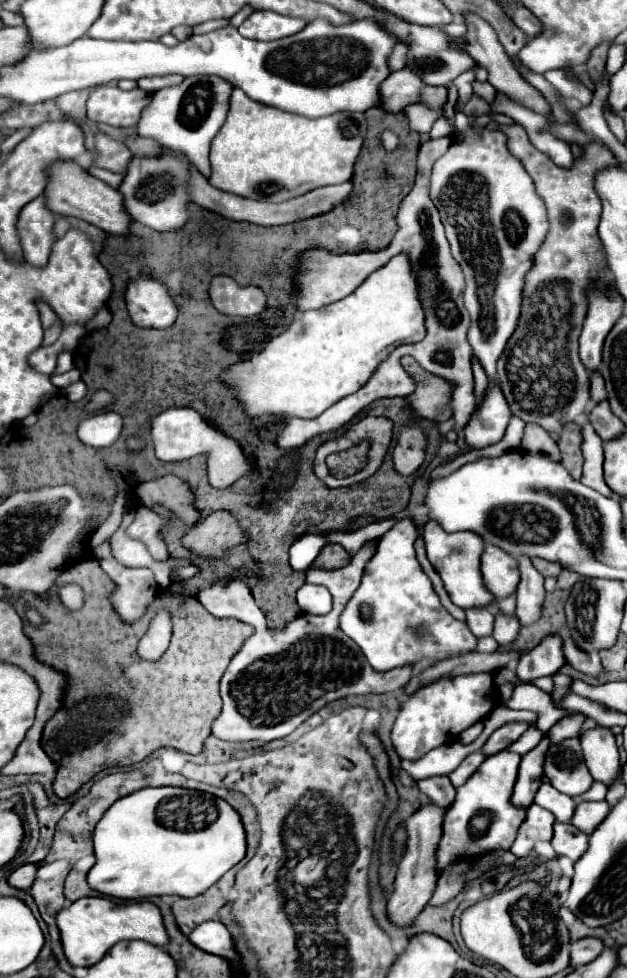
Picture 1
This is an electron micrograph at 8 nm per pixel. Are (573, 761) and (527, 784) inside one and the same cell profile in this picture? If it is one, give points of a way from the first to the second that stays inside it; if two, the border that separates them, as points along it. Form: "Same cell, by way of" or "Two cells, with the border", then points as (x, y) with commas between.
Two cells, with the border (545, 776), (545, 754), (547, 754), (547, 752), (549, 751), (551, 744)

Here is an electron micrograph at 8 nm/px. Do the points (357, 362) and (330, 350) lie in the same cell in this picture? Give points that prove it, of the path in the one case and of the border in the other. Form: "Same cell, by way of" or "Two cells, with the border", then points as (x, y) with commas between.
Same cell, by way of (343, 363)

